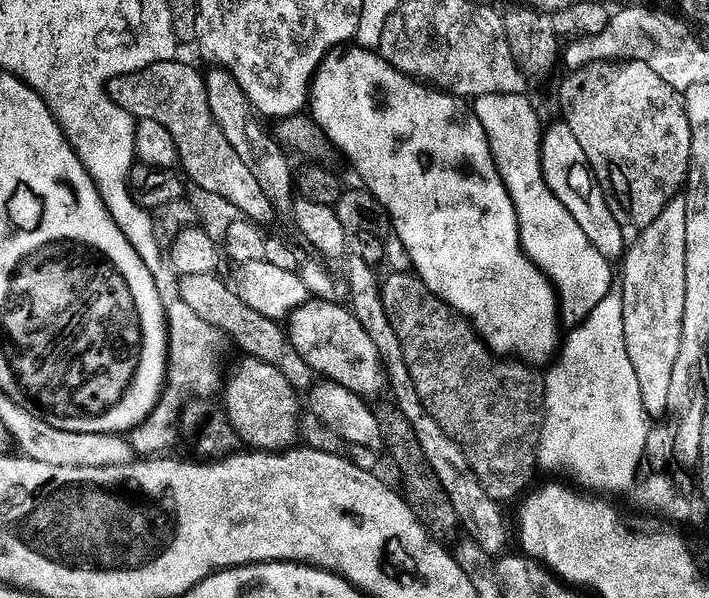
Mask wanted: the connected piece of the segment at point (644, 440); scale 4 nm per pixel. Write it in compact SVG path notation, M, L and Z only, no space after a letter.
M620 286L613 287L593 312L567 333L544 380L544 423L538 445L539 461L543 465L566 468L590 490L631 489L638 480L636 471L640 468L640 455L648 444L650 417L644 408L642 386L638 378L634 378L636 371L628 366L630 354L623 330L622 308L623 290Z

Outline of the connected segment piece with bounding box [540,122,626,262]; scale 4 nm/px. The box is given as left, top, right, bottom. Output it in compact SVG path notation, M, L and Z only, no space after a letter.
M563 122L547 125L540 142L540 162L544 171L546 186L550 186L554 197L558 198L566 210L574 216L574 220L582 228L590 242L601 252L609 262L616 262L625 255L625 228L620 225L618 218L610 210L603 192L600 191L592 168L588 165L586 154L582 150L578 138L570 130L570 126Z

